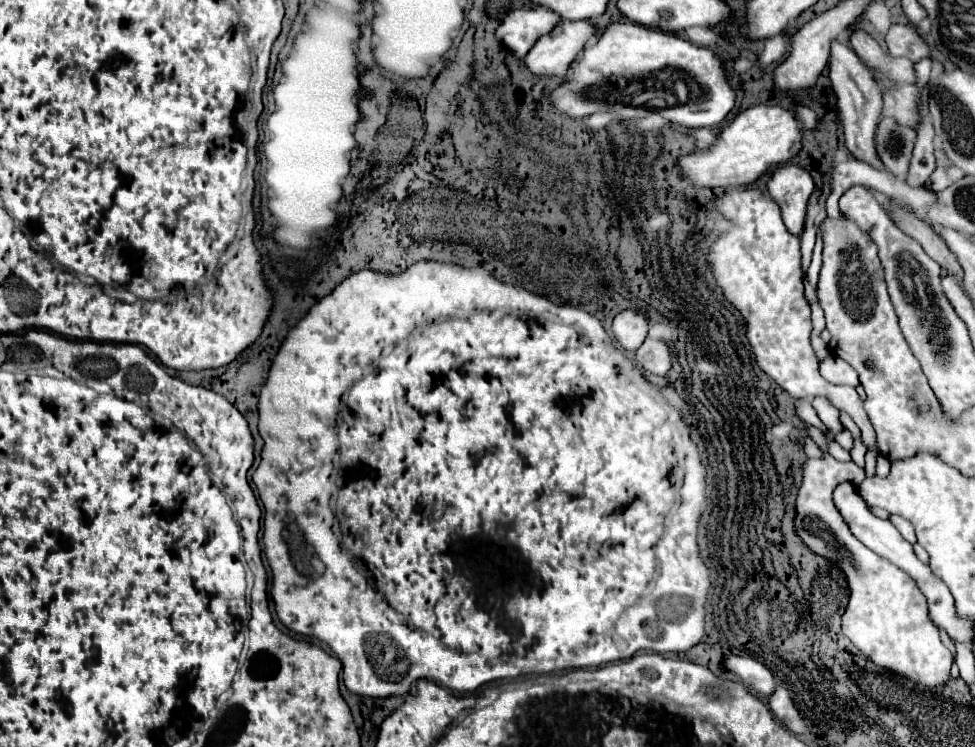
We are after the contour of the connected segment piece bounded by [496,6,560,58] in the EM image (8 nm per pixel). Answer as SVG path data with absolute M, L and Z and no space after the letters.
M540 6L512 10L496 30L496 38L518 58L524 58L536 44L536 40L548 34L558 22L558 14Z

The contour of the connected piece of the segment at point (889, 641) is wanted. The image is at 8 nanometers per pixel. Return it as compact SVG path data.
M824 454L822 460L810 458L804 464L804 478L798 488L796 530L812 552L828 558L846 574L850 602L842 616L844 636L850 638L850 642L874 664L902 674L918 688L942 686L950 678L952 654L942 642L940 628L936 628L928 618L926 598L904 570L874 554L870 548L858 542L858 538L854 538L832 502L834 486L846 480L860 484L864 478L864 470L854 462L838 462L830 454Z

